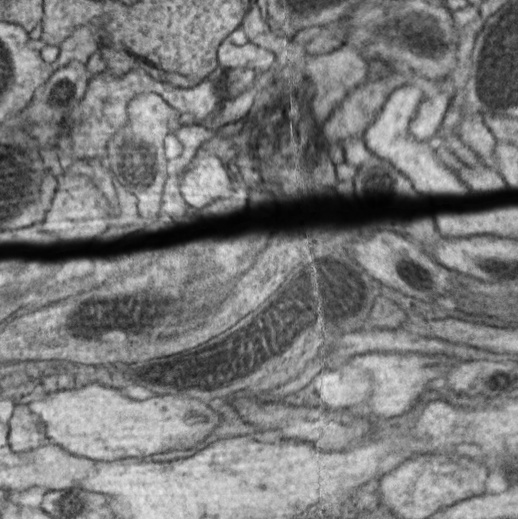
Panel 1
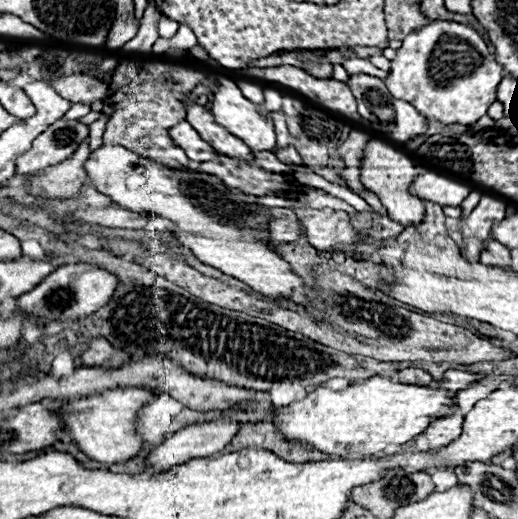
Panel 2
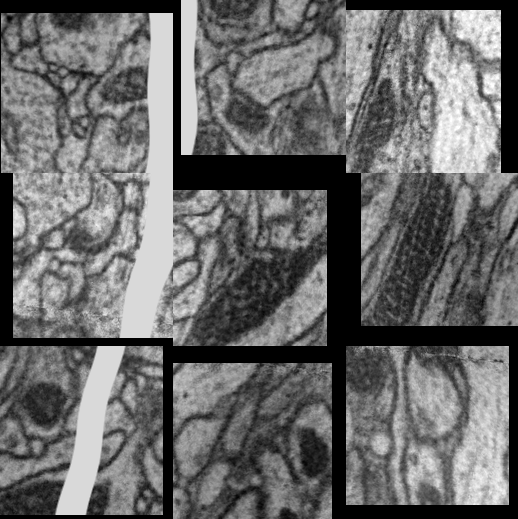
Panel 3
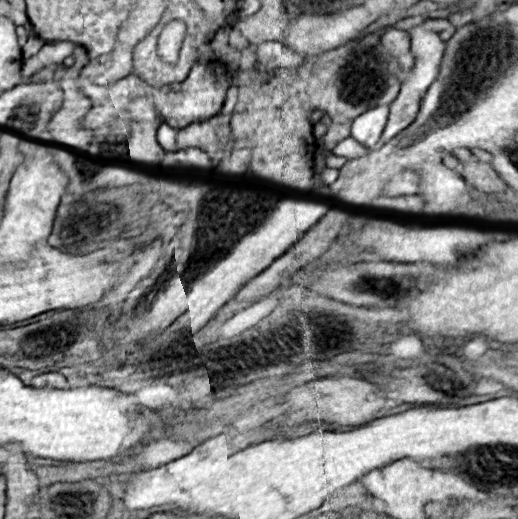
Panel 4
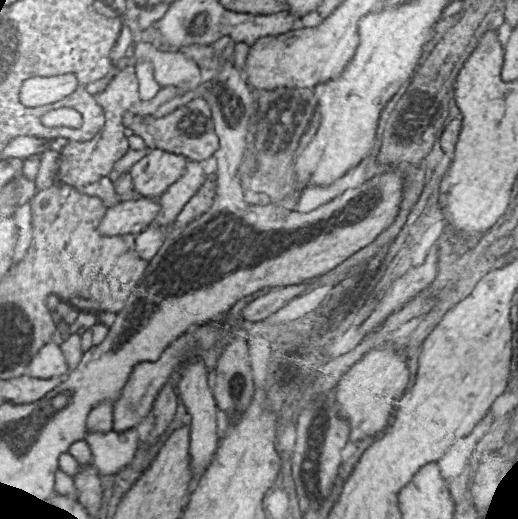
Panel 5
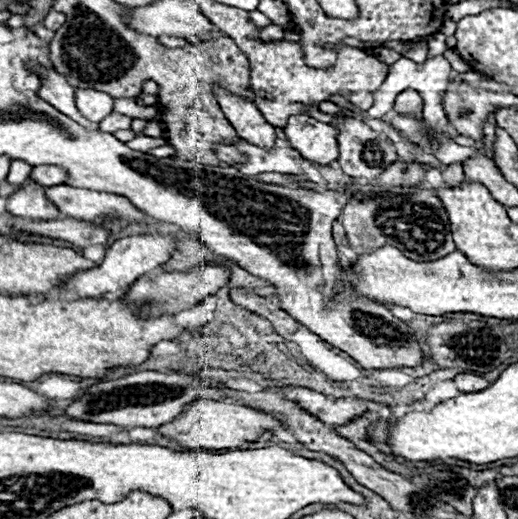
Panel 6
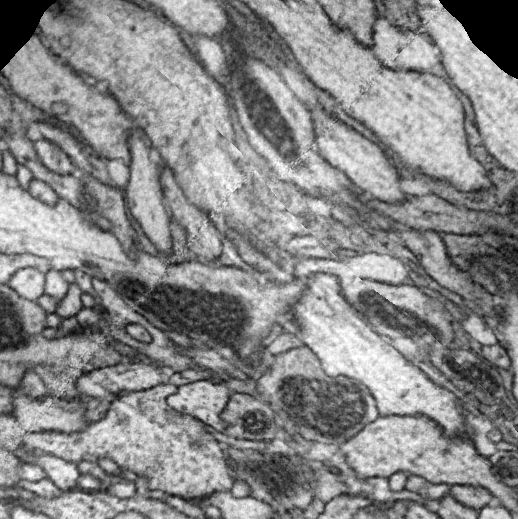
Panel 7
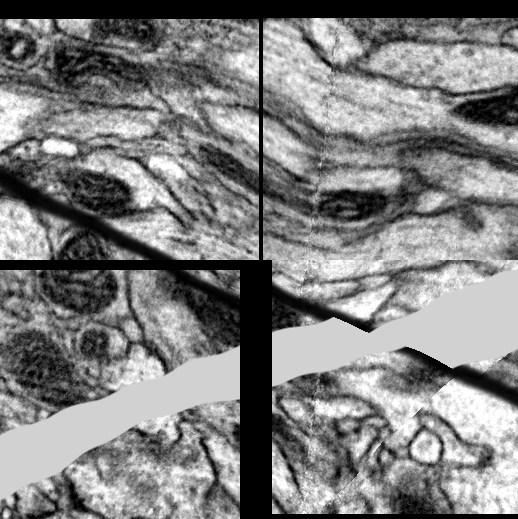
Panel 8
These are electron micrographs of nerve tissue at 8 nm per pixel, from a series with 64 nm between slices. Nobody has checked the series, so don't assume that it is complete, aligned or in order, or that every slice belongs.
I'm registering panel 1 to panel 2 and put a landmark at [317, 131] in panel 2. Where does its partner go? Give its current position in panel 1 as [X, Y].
[141, 179]

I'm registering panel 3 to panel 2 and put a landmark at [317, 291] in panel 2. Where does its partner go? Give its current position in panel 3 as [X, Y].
[374, 177]

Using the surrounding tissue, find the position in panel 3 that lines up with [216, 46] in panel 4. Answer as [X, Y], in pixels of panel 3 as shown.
[57, 235]

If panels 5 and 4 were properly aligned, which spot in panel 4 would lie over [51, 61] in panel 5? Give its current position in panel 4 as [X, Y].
[109, 8]

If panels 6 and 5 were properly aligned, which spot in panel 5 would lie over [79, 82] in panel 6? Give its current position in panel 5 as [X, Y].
[21, 366]

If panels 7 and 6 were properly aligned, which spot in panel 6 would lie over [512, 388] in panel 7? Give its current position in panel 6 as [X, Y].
[508, 368]

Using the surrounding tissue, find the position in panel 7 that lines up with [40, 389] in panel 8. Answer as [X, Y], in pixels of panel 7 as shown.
[259, 486]

